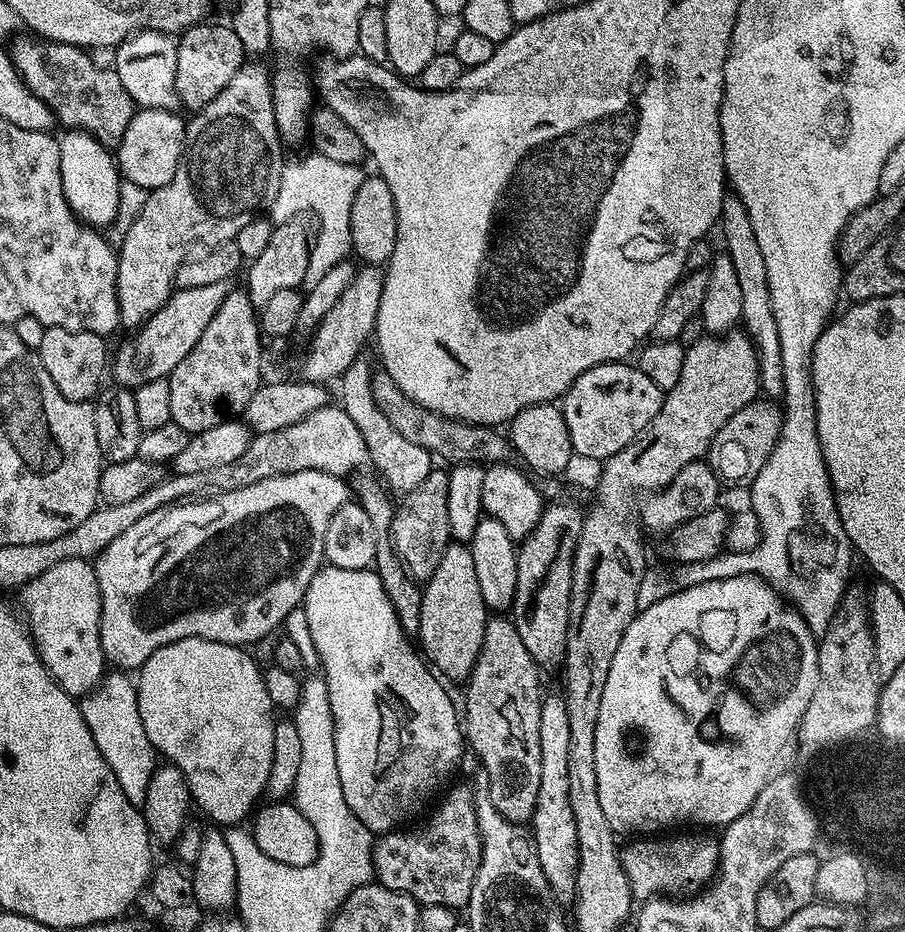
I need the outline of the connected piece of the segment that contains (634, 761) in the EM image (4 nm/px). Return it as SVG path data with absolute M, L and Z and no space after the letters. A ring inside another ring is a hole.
M735 576L725 580L715 580L714 582L702 582L698 586L690 586L673 590L666 598L654 602L649 608L639 609L636 617L626 626L626 634L622 634L622 642L618 642L618 650L614 653L614 662L610 662L610 674L606 674L606 690L602 690L602 711L598 713L598 730L594 734L594 763L598 769L598 802L602 805L603 812L606 813L606 822L610 822L613 832L623 834L623 832L636 832L632 834L660 834L665 830L676 830L679 824L720 824L726 826L734 822L749 808L758 798L758 794L767 786L770 777L773 775L772 767L776 764L776 759L780 756L780 751L788 744L788 739L797 735L802 714L806 714L806 706L810 706L810 698L814 698L814 686L818 682L818 647L817 637L806 626L806 622L795 608L789 606L784 597L761 580L758 576Z

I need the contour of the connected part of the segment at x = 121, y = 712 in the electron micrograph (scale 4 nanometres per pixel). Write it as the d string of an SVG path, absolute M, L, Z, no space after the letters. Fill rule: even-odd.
M112 670L97 684L94 691L79 701L80 713L102 754L106 766L114 770L122 794L134 805L143 805L146 786L150 784L152 771L158 766L158 756L144 738L142 714L138 714L138 694L133 677L120 670ZM156 759L156 760L155 760Z

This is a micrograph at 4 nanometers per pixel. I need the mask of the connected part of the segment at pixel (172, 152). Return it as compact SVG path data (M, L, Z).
M142 108L133 111L130 126L122 134L122 142L114 149L116 167L123 179L136 188L151 190L166 186L178 170L180 155L184 149L185 117L176 112Z

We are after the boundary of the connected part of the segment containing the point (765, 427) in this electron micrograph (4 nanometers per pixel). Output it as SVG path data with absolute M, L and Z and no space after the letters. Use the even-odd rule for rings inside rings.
M768 398L751 400L742 406L742 410L738 410L738 414L734 414L734 418L730 418L730 422L726 422L726 426L722 426L722 430L718 430L708 447L706 463L714 469L721 481L751 485L758 470L766 466L770 450L774 450L783 421L784 414L779 403Z

